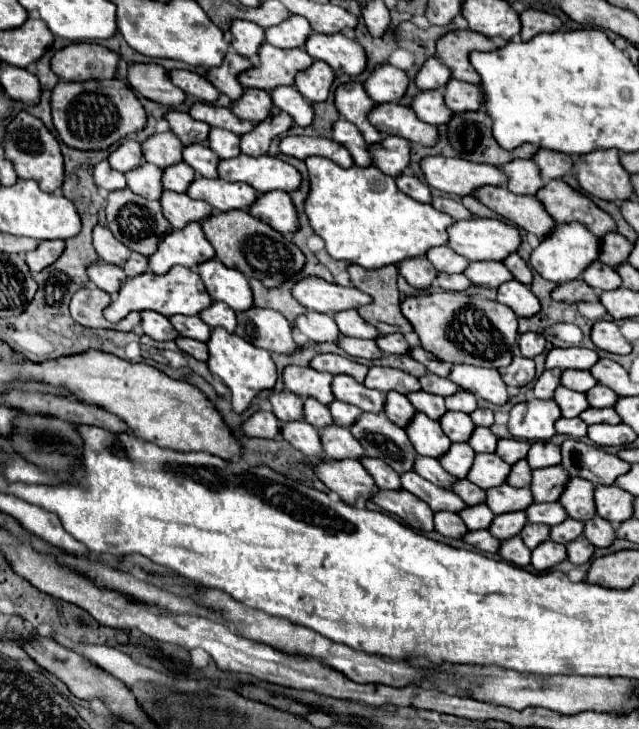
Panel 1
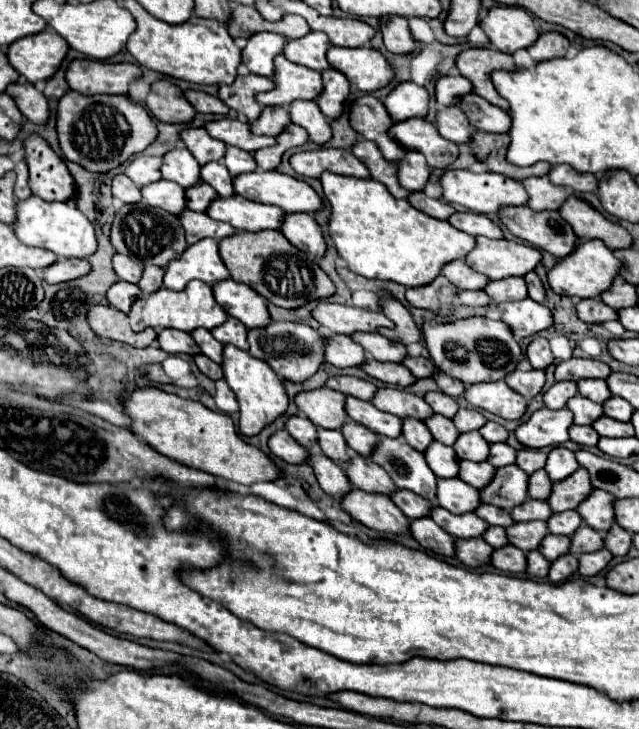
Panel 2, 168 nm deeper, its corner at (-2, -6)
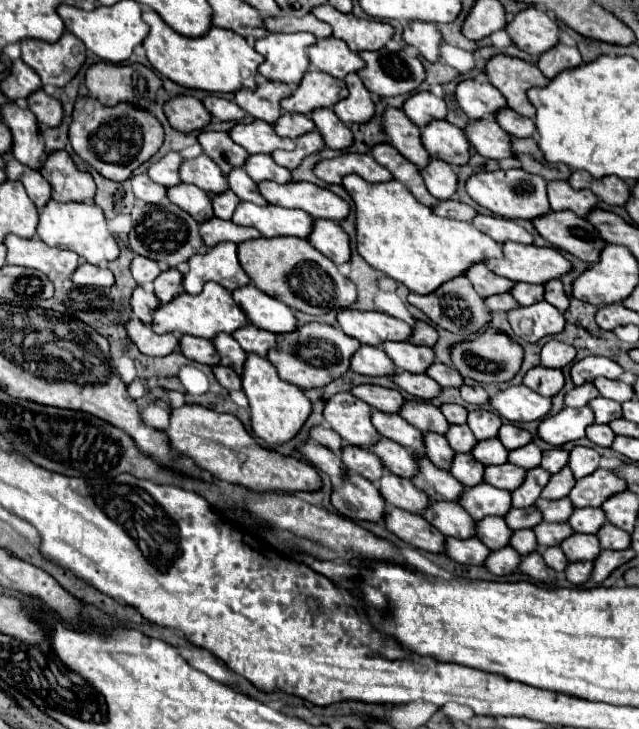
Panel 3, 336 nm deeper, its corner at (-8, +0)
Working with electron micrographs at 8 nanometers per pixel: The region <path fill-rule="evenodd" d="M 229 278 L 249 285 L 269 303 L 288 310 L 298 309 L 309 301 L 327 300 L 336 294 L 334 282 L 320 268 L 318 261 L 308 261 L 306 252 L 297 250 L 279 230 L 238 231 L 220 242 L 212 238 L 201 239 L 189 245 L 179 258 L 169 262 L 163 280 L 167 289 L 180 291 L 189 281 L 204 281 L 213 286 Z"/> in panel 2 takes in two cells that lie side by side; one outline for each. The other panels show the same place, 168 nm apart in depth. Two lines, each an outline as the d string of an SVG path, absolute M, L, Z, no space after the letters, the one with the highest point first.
M279 230L257 233L238 231L221 239L218 248L233 281L249 285L249 288L278 307L294 310L309 301L327 300L336 294L334 282L320 268L318 261L308 261L306 252L297 250Z
M207 238L189 245L184 253L165 268L164 286L172 291L184 290L189 281L204 281L213 286L230 278L230 273L218 248L216 239Z

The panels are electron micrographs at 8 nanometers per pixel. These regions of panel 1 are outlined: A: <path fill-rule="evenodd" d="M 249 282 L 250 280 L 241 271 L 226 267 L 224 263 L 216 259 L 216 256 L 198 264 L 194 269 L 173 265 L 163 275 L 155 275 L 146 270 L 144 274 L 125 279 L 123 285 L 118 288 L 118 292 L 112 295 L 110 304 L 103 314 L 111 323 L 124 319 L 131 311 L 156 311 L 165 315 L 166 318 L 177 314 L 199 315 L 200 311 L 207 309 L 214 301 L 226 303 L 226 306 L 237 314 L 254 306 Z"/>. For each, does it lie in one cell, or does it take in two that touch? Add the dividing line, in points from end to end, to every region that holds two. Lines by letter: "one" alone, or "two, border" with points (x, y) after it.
A: two, border (194, 268), (201, 278), (212, 302)

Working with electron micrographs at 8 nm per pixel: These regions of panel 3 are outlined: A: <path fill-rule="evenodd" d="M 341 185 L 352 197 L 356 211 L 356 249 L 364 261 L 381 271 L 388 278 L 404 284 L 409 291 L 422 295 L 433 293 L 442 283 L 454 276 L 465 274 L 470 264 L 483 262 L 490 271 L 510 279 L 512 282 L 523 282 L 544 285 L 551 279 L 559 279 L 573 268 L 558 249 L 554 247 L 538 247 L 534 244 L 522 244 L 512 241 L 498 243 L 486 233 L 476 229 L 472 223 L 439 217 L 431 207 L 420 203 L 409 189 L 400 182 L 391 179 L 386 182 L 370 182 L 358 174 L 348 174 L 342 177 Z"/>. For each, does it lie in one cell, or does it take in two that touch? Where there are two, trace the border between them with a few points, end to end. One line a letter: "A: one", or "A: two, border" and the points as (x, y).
A: two, border (502, 244), (501, 256), (489, 257), (483, 262)

